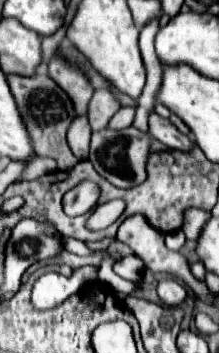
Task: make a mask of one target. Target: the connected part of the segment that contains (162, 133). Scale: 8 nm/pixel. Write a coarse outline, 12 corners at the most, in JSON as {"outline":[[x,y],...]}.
{"outline":[[154,110],[148,116],[152,138],[168,148],[190,150],[192,140]]}

